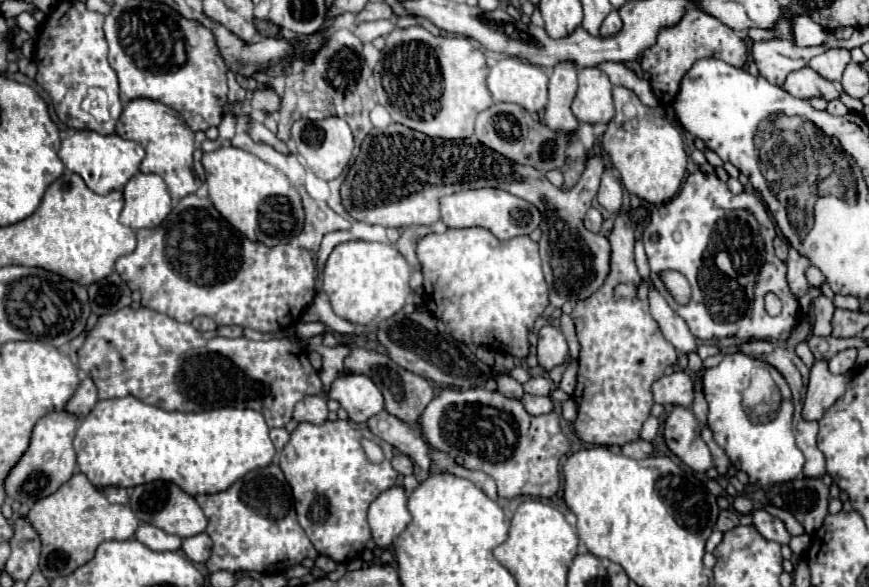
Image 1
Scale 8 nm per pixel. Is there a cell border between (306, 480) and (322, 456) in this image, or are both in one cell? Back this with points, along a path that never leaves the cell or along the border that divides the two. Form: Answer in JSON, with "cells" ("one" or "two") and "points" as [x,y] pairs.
{"cells":"one","points":[[313,465]]}

